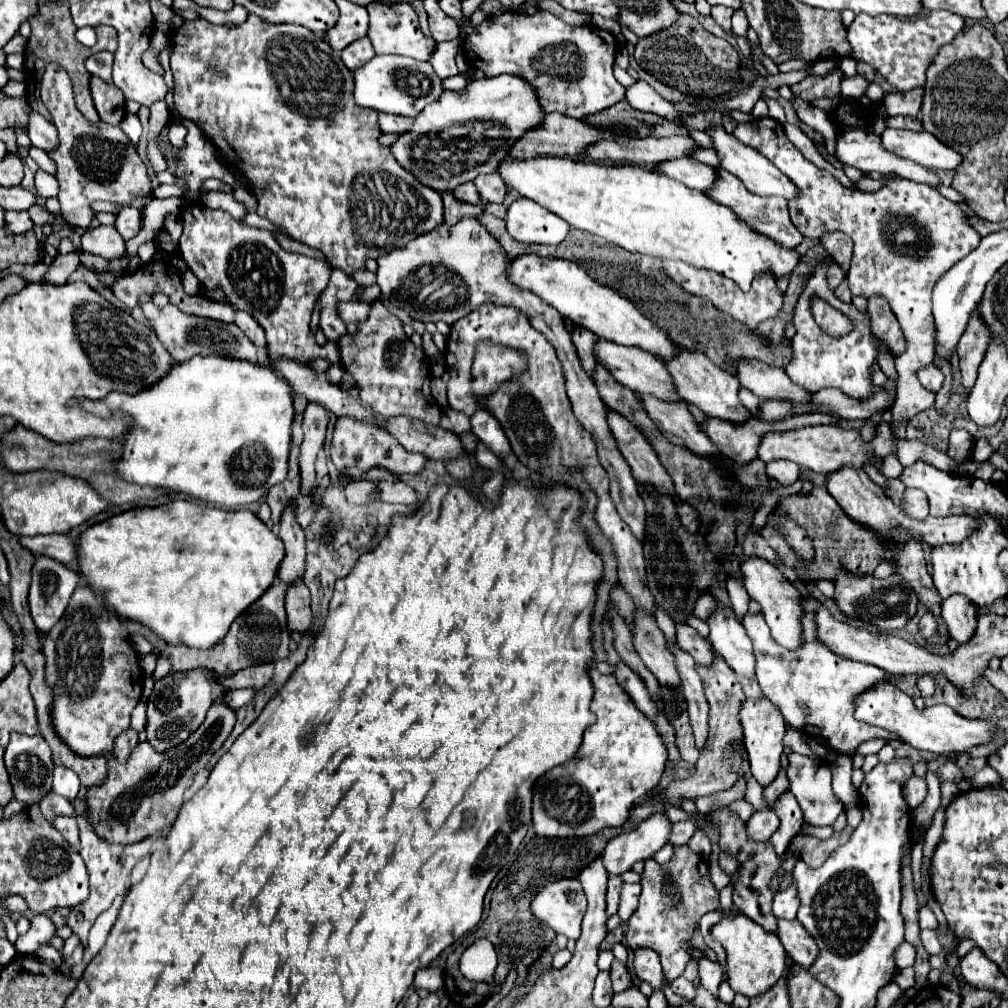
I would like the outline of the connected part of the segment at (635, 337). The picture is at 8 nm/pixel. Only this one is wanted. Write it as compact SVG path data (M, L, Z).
M524 254L508 262L508 280L520 288L530 290L546 304L556 308L564 318L568 318L574 326L582 326L596 336L608 338L616 344L624 346L640 346L654 356L670 358L676 352L674 342L666 334L666 330L654 326L646 316L642 316L636 306L620 296L616 290L594 282L576 262L560 260L560 258L540 258L536 254Z

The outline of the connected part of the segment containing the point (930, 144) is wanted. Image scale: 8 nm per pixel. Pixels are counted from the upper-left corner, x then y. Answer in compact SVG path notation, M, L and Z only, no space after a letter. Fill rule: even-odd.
M886 128L880 136L880 142L884 150L912 160L926 168L936 170L954 170L960 164L960 154L956 150L944 146L938 138L924 132L912 132L912 130L896 130Z

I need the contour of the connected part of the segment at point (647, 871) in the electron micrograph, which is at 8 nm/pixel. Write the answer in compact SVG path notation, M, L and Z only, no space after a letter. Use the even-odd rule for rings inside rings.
M688 846L676 848L670 862L664 866L656 864L652 858L644 860L640 884L640 904L628 920L626 942L630 948L650 948L658 952L664 976L668 978L668 982L672 982L674 978L682 976L686 962L690 960L688 944L694 926L706 912L720 908L718 892L708 878L708 862L704 864L702 856L692 852Z

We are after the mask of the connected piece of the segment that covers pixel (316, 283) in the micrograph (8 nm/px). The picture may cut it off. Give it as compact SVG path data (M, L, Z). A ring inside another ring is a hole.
M190 204L182 210L182 226L180 256L204 288L222 286L238 310L254 316L266 332L270 360L288 358L308 364L312 358L324 358L338 362L334 342L318 346L314 336L310 336L310 314L316 296L328 284L332 272L326 260L286 252L268 230L248 228L224 210L212 210L202 204Z

